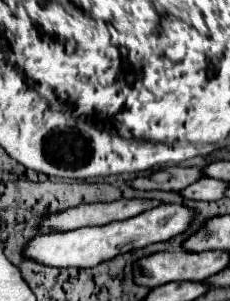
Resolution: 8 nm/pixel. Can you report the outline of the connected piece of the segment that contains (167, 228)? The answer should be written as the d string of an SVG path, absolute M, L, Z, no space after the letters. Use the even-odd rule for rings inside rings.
M159 205L153 209L147 209L135 217L129 217L125 221L115 221L103 227L81 227L77 231L67 231L65 235L39 235L31 239L23 247L23 255L35 263L47 265L47 267L95 267L107 259L113 259L121 253L127 253L131 249L141 249L145 245L167 241L179 233L183 233L191 223L193 211L183 205Z

